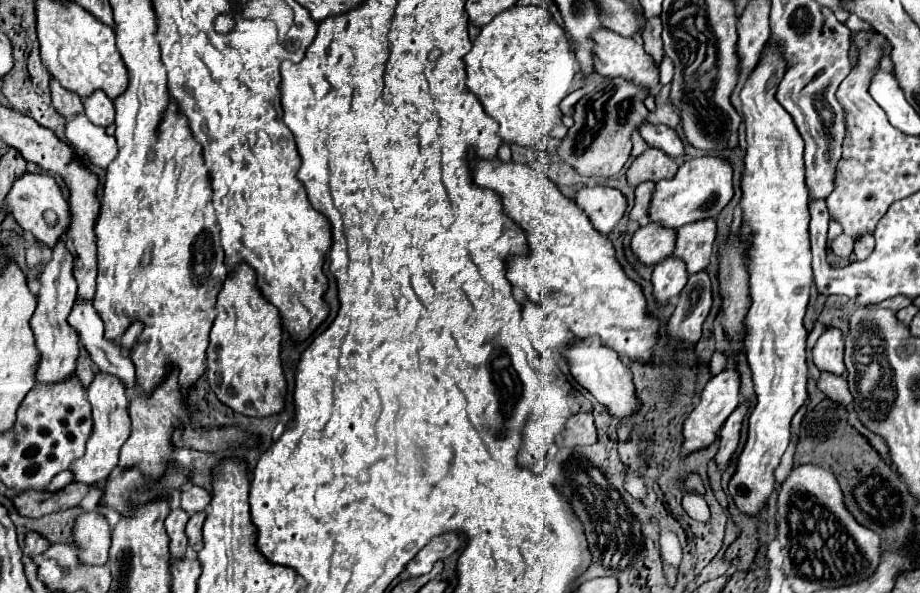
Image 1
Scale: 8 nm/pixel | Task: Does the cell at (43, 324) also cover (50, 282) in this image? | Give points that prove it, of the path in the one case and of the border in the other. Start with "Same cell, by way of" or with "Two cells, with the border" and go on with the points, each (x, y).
Same cell, by way of (45, 303)

